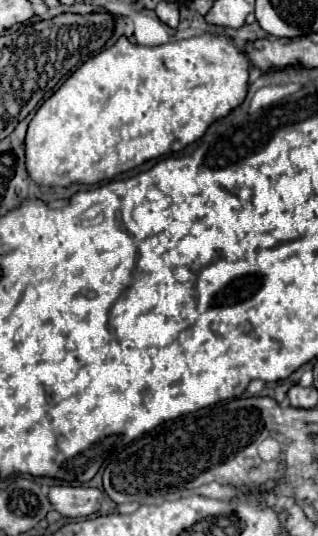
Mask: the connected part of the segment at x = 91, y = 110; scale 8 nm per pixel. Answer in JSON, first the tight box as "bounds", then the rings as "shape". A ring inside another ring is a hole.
{"bounds":[26,37,250,187],"shape":[[[120,37],[112,47],[100,51],[78,67],[58,91],[46,99],[32,117],[26,139],[26,171],[30,179],[44,185],[68,187],[72,183],[96,185],[126,173],[148,159],[176,153],[200,139],[212,121],[238,107],[248,91],[250,61],[242,49],[228,43],[228,37],[192,37],[158,47],[142,47]]]}

